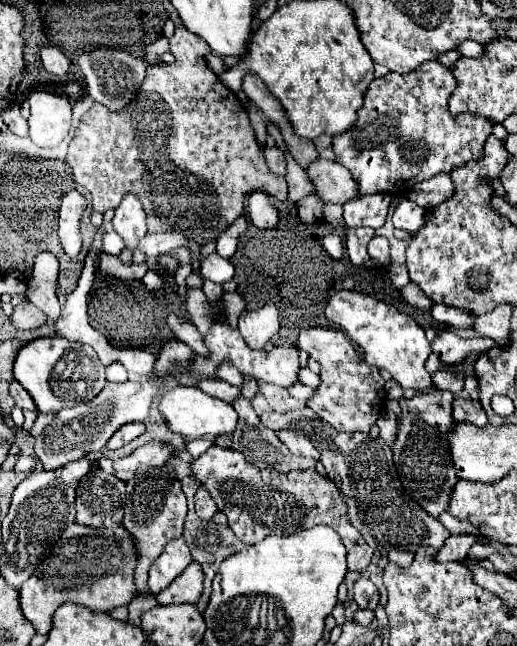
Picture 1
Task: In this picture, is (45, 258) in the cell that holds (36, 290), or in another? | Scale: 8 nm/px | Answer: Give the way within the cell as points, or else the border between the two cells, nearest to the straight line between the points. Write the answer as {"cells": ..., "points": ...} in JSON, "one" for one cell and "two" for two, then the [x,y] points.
{"cells":"one","points":[[40,277]]}

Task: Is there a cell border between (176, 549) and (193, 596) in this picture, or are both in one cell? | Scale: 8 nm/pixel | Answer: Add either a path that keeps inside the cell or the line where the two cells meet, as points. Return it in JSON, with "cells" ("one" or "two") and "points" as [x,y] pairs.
{"cells":"two","points":[[156,596],[163,589],[166,589],[173,582],[173,579],[181,575],[186,566],[194,560]]}

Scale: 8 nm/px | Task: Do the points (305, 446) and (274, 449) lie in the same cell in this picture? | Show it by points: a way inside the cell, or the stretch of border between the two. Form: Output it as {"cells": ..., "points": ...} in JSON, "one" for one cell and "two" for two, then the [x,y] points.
{"cells":"two","points":[[276,432],[281,443],[291,453],[303,457],[312,457],[314,460],[317,460]]}

